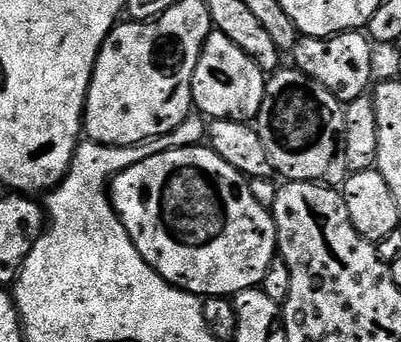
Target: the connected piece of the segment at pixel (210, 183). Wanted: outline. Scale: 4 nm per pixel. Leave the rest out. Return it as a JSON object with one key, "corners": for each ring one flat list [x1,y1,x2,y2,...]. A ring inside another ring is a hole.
{"corners":[[178,144,114,174,111,201,117,218,127,228,135,248,139,248,139,256,147,260,151,269,173,286,202,299,228,298,244,290,258,289,265,281,267,268,279,254,272,213,251,196,249,179,205,144]]}

